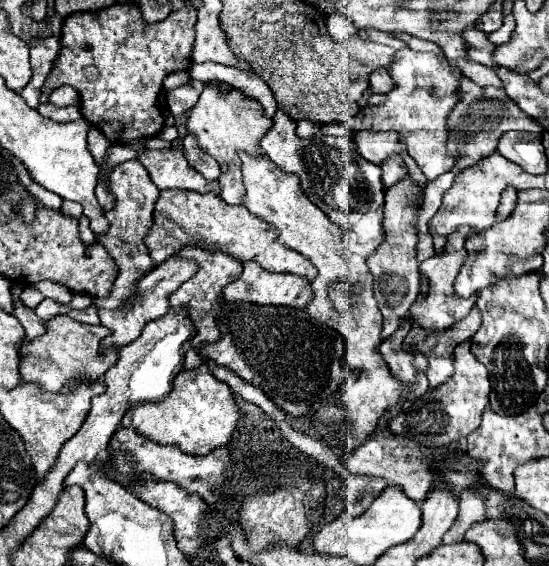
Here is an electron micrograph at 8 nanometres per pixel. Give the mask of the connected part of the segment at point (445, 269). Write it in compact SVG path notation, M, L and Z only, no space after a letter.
M460 226L456 232L452 232L450 236L446 236L446 248L442 254L436 254L428 260L424 260L420 264L420 272L428 278L428 292L426 296L420 296L414 306L412 306L412 318L428 330L446 330L450 328L454 322L462 320L464 316L468 316L468 312L472 310L472 306L476 304L476 296L472 294L470 298L462 298L454 292L454 280L466 260L466 250L464 250L464 242L472 236L472 228L470 226Z

